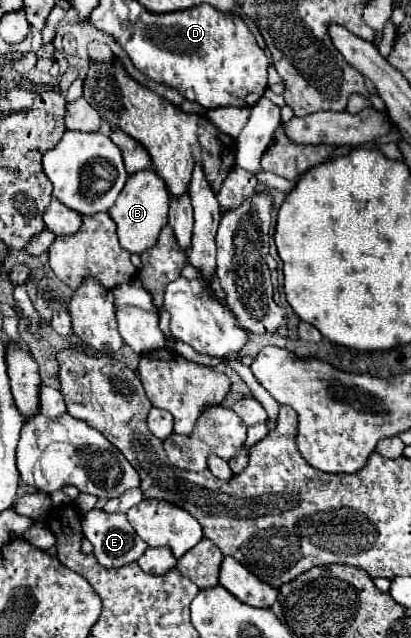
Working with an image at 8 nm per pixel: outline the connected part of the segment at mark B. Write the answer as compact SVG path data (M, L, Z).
M153 170L129 176L125 188L121 190L121 196L109 210L109 216L117 224L121 248L131 254L143 254L147 248L153 248L157 244L161 228L167 224L167 208L169 208L169 192L163 178L159 178Z

